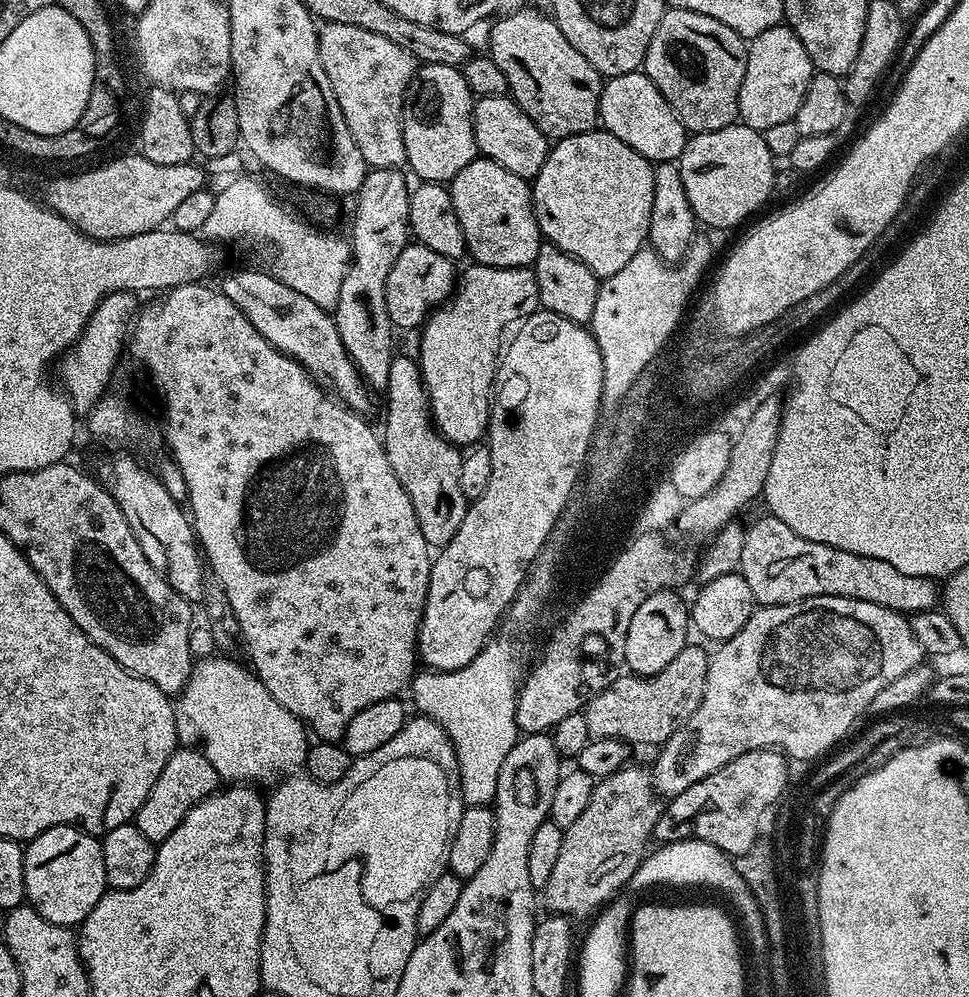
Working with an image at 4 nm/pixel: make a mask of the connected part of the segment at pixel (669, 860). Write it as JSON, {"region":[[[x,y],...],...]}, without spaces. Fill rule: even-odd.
{"region":[[[701,839],[676,840],[674,843],[659,845],[655,848],[639,864],[639,870],[632,876],[632,884],[635,887],[642,886],[644,888],[654,884],[666,884],[668,886],[678,886],[678,888],[708,886],[730,892],[731,896],[738,901],[738,910],[743,915],[744,928],[742,922],[741,925],[750,944],[748,957],[752,968],[757,967],[761,970],[769,968],[770,960],[768,960],[766,954],[769,953],[770,945],[769,938],[766,935],[763,914],[745,880],[738,874],[733,857],[726,855],[720,847],[714,846],[713,843],[702,842]],[[650,866],[652,870],[647,870]]]}

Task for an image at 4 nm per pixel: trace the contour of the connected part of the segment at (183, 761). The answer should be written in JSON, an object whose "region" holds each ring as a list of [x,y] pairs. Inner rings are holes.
{"region":[[[177,747],[172,757],[162,766],[162,774],[158,774],[158,782],[154,782],[154,790],[142,802],[136,812],[134,823],[146,838],[153,842],[165,840],[182,822],[182,818],[198,802],[212,795],[221,787],[220,775],[206,762],[206,758],[196,748]]]}

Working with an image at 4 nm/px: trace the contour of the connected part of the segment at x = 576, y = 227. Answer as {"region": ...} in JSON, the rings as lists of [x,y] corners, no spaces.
{"region":[[[593,130],[556,140],[549,147],[546,162],[542,162],[542,170],[538,170],[538,174],[535,180],[531,181],[531,185],[532,205],[534,206],[536,221],[540,227],[541,237],[547,243],[566,250],[566,254],[570,254],[586,266],[590,266],[590,270],[597,278],[618,274],[618,270],[622,270],[622,266],[626,266],[626,262],[630,262],[630,258],[634,258],[634,254],[638,254],[641,248],[645,247],[648,227],[650,226],[650,210],[654,206],[654,164],[642,154],[638,154],[638,150],[630,150],[630,146],[626,146],[626,142],[622,142],[622,138],[614,138],[614,134],[603,130]]]}

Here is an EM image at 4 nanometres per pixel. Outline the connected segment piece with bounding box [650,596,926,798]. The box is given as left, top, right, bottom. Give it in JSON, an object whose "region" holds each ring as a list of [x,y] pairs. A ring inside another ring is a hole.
{"region":[[[811,596],[805,600],[799,600],[793,604],[766,604],[757,607],[751,618],[734,634],[734,638],[723,641],[720,648],[715,653],[711,653],[708,669],[706,670],[706,690],[702,694],[702,702],[698,702],[698,710],[690,714],[690,718],[674,734],[670,734],[668,741],[659,745],[656,761],[650,764],[652,774],[652,784],[655,787],[657,796],[661,798],[671,798],[682,794],[682,790],[690,790],[694,782],[702,782],[702,778],[710,778],[722,766],[734,762],[742,754],[750,754],[750,750],[762,750],[763,748],[775,748],[784,753],[785,756],[796,760],[814,760],[819,761],[827,757],[839,745],[839,740],[851,730],[856,724],[856,719],[860,715],[868,712],[868,704],[874,702],[874,697],[894,682],[894,678],[902,678],[906,670],[914,670],[921,667],[925,659],[925,652],[914,638],[914,630],[910,623],[909,617],[902,612],[895,612],[886,606],[878,606],[874,602],[862,602],[854,598],[845,596]]]}

